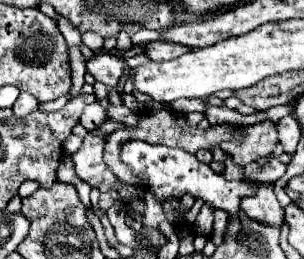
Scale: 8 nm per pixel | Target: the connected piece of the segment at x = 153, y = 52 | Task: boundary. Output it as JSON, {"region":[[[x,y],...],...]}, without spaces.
{"region":[[[159,40],[143,44],[143,54],[153,62],[173,60],[185,52],[187,52],[187,46],[181,46],[181,44],[169,44],[169,42],[159,42]]]}

